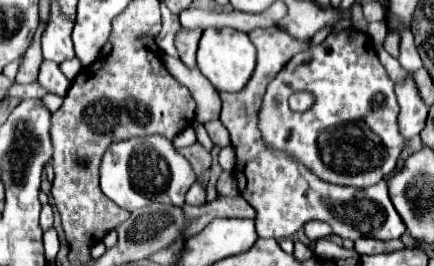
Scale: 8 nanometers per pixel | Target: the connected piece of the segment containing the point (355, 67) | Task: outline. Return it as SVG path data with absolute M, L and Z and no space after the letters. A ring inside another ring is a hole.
M346 28L328 34L322 44L296 54L278 72L264 96L260 128L272 148L290 152L318 178L332 184L368 188L394 170L404 148L396 124L398 110L394 82L380 64L372 38L366 32ZM294 92L310 92L314 96L312 108L306 112L290 110L288 98Z

